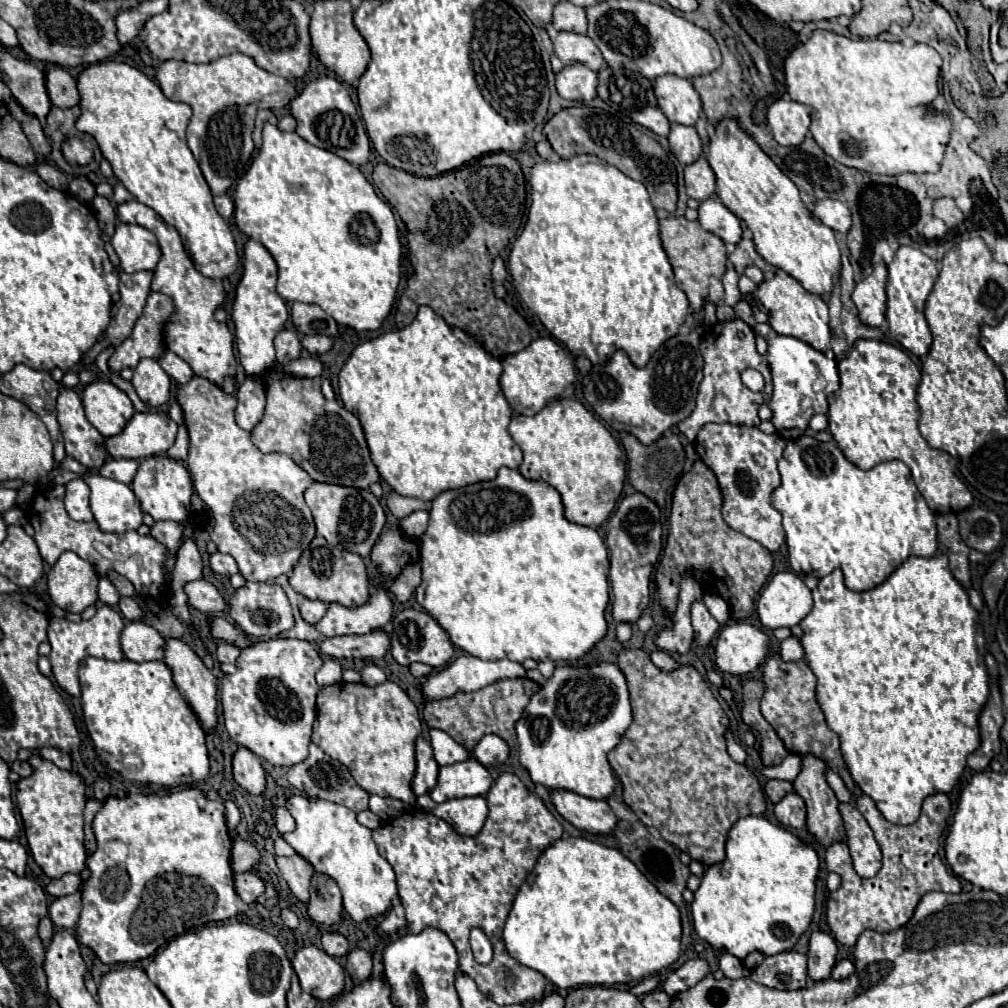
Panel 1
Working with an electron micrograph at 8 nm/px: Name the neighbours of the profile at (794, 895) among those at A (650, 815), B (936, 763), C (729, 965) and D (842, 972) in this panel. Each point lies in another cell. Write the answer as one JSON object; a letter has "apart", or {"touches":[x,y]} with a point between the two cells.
{"A":{"touches":[727,837]},"B":"apart","C":{"touches":[734,955]},"D":"apart"}

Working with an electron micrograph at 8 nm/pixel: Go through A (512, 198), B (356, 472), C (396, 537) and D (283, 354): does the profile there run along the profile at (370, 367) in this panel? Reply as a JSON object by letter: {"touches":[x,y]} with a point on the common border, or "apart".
{"A":{"touches":[452,326]},"B":{"touches":[365,439]},"C":"apart","D":"apart"}

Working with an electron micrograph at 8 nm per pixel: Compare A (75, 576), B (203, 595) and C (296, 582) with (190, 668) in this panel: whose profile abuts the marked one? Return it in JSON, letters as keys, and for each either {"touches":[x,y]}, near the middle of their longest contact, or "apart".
{"A":"apart","B":"apart","C":"apart"}

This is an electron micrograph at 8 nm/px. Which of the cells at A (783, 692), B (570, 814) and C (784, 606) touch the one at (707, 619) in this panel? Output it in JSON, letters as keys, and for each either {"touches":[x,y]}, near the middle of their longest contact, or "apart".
{"A":"apart","B":"apart","C":"apart"}

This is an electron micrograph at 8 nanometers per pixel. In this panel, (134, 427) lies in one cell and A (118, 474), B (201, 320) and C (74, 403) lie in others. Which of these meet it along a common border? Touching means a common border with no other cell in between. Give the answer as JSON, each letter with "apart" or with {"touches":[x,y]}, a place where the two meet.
{"A":{"touches":[124,458]},"B":"apart","C":{"touches":[104,448]}}

